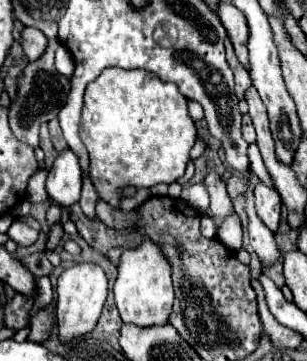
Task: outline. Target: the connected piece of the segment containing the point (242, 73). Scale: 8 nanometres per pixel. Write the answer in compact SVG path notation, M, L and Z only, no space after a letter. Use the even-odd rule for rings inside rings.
M227 41L227 61L229 61L229 65L231 65L231 69L233 69L233 73L235 73L235 89L237 89L237 97L239 99L243 99L245 97L245 91L251 87L251 77L249 77L249 71L237 61L237 57L235 57L235 53L233 53L233 47L229 45L229 41Z

